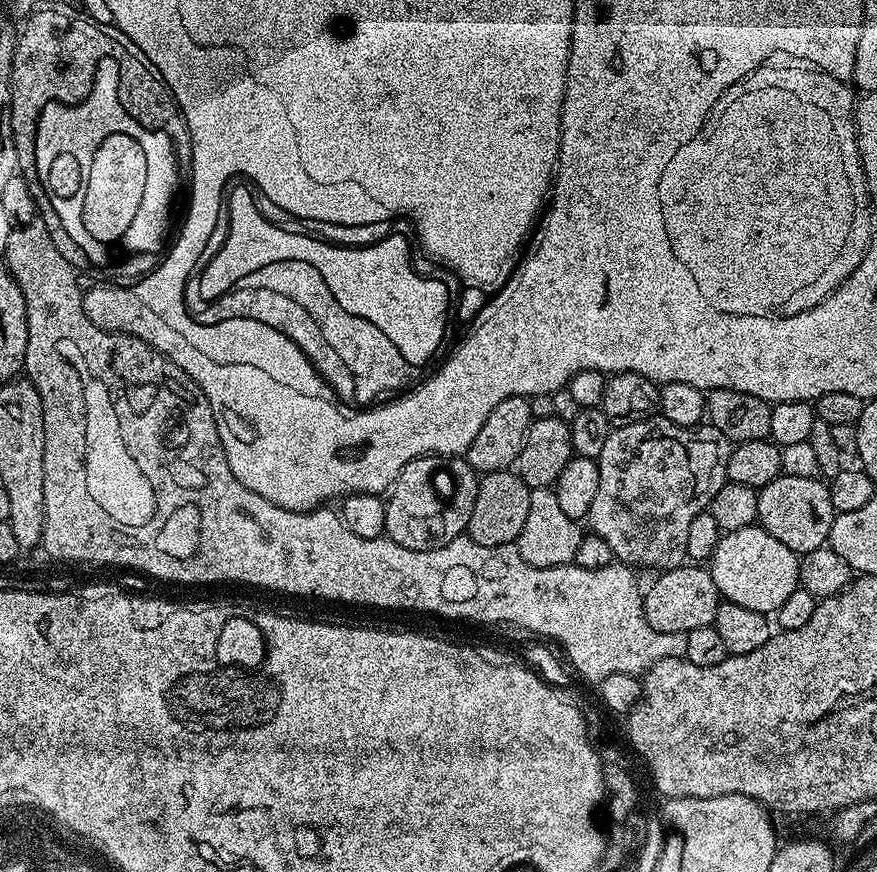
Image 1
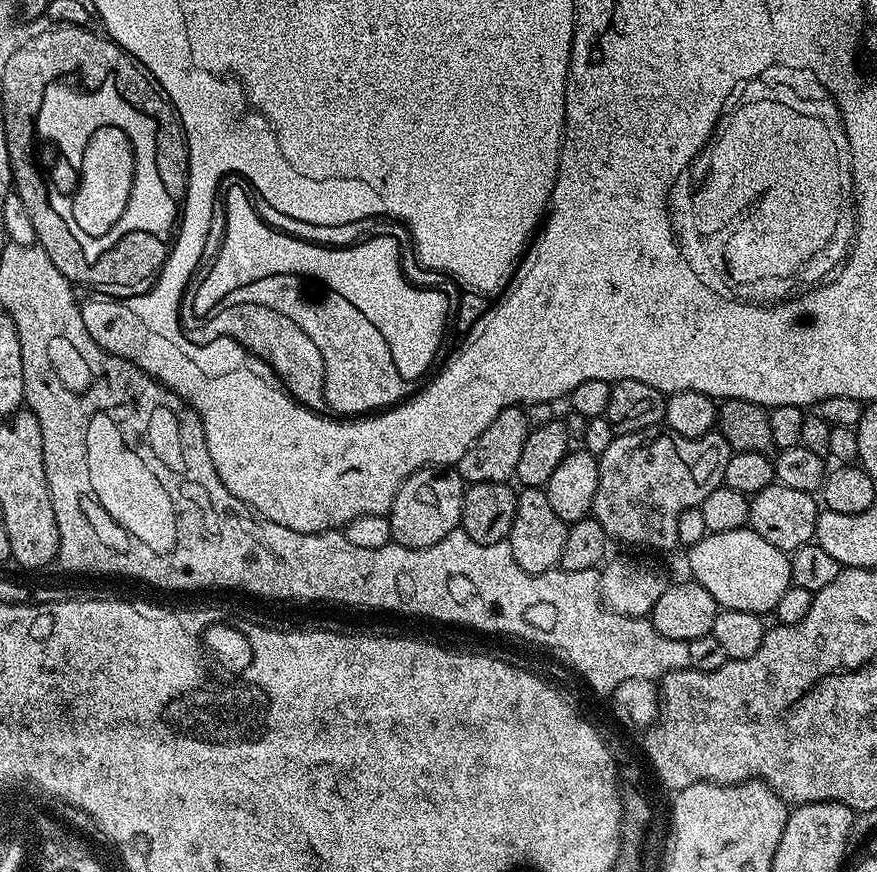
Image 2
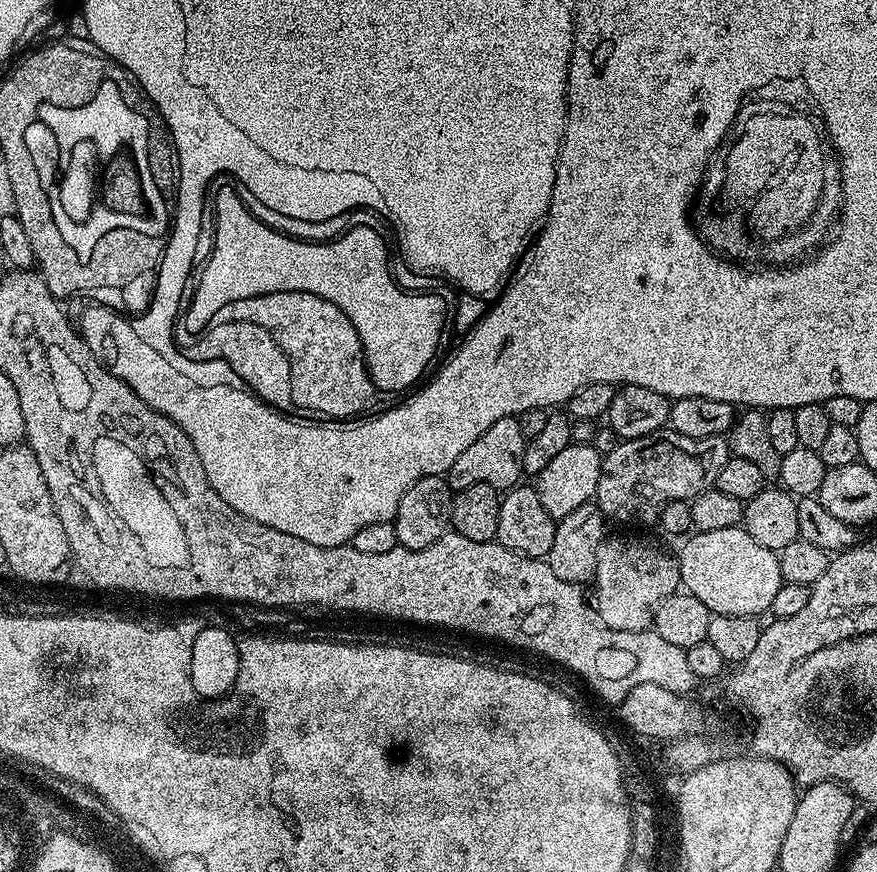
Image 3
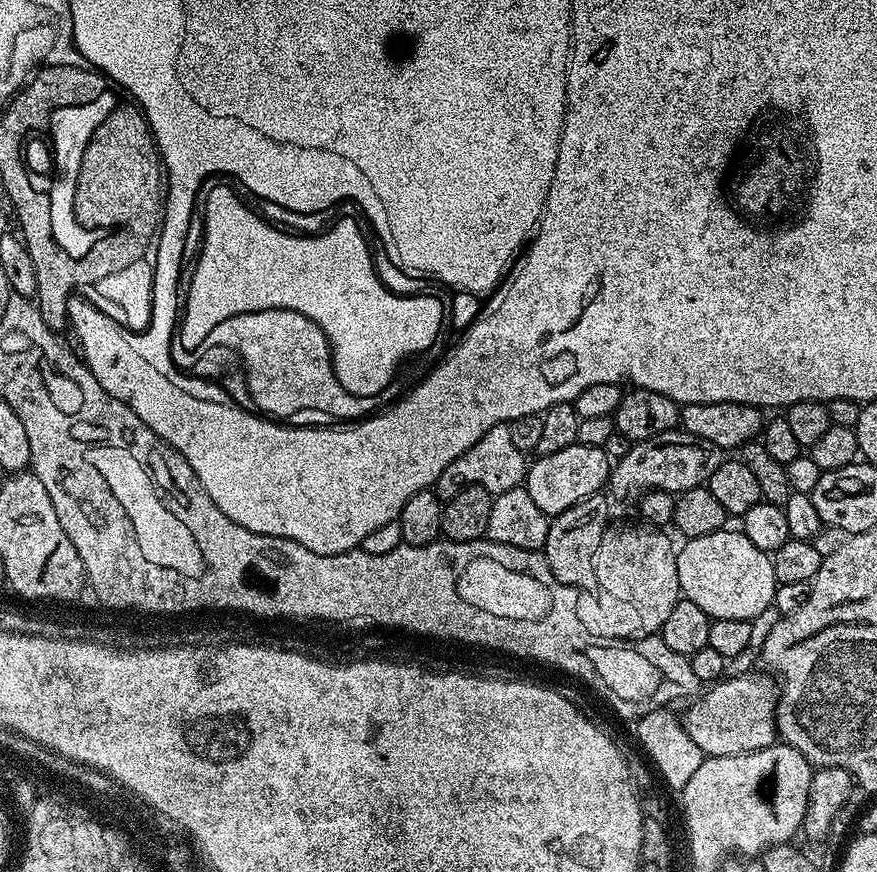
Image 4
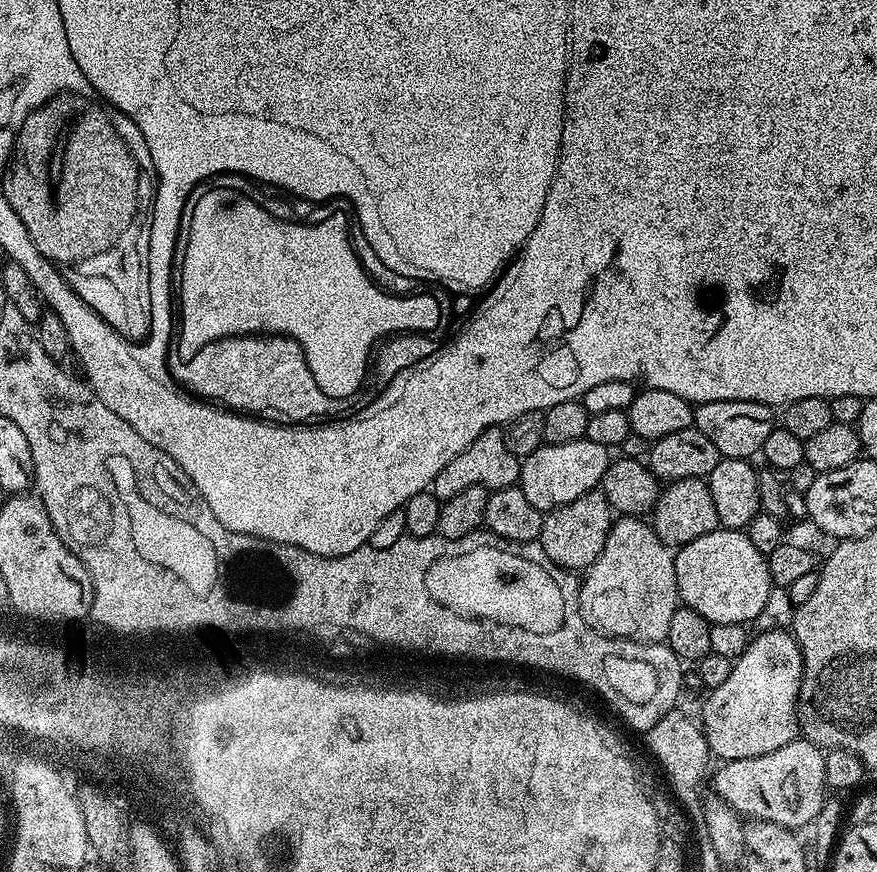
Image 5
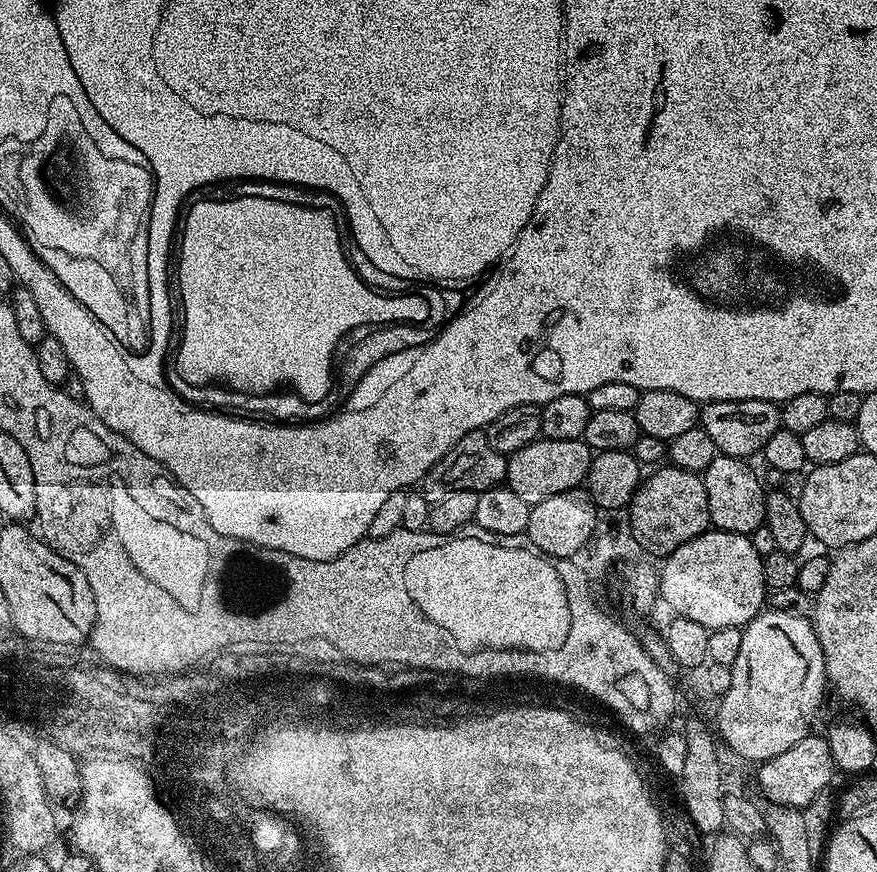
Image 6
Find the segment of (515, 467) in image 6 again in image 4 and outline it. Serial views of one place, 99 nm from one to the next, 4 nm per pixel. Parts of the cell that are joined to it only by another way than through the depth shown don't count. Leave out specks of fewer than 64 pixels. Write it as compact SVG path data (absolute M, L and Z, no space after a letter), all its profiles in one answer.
M577 442L566 446L566 450L557 450L555 454L536 456L529 463L528 475L524 477L522 486L530 494L530 499L538 505L538 510L551 518L597 495L607 485L609 471L610 461L603 448Z

